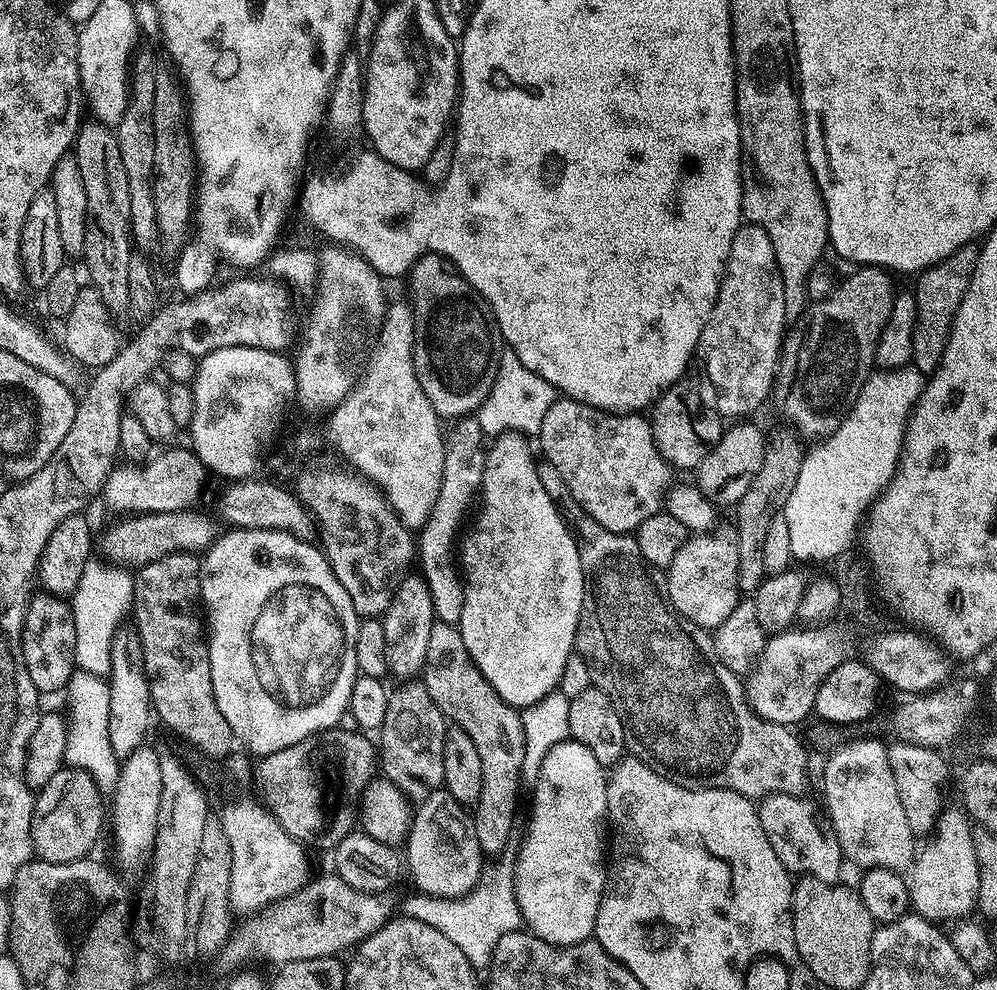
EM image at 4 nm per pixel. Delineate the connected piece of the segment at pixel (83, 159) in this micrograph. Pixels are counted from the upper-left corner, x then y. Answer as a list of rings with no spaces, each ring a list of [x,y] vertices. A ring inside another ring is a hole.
[[[92,118],[81,123],[76,133],[74,159],[78,174],[82,174],[82,186],[86,190],[86,204],[90,227],[84,243],[83,261],[88,262],[88,276],[98,289],[109,309],[127,309],[129,275],[134,267],[132,252],[132,227],[130,226],[130,181],[126,178],[126,166],[122,166],[122,150],[116,141],[116,133],[109,125]]]

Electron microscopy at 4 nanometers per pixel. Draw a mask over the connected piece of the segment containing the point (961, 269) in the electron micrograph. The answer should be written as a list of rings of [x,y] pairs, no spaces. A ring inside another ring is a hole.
[[[975,243],[964,244],[958,250],[954,250],[954,254],[942,258],[942,262],[925,268],[919,273],[917,280],[920,281],[917,282],[916,288],[914,287],[916,321],[911,367],[925,374],[938,370],[946,354],[946,342],[952,333],[952,324],[956,320],[958,306],[962,306],[962,298],[970,286],[979,257],[980,249]]]

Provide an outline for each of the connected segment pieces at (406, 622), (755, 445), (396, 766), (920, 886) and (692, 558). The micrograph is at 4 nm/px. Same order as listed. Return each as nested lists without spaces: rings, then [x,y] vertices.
[[[409,575],[400,584],[395,585],[394,595],[388,601],[388,610],[383,613],[382,623],[384,625],[384,666],[389,673],[393,672],[404,682],[409,678],[416,678],[423,673],[426,662],[426,646],[430,642],[430,630],[434,623],[434,609],[432,606],[432,591],[428,589],[428,581],[415,575]]]
[[[736,422],[733,428],[725,427],[720,433],[720,440],[702,458],[700,465],[694,470],[694,483],[709,502],[717,506],[734,506],[750,490],[754,482],[754,474],[762,470],[762,458],[766,447],[766,435],[752,422]]]
[[[422,682],[403,683],[397,692],[393,691],[389,695],[386,718],[378,730],[378,737],[380,736],[380,764],[378,760],[378,768],[390,782],[394,782],[394,786],[398,786],[398,790],[404,792],[409,801],[425,800],[431,792],[437,791],[443,785],[442,746],[448,730],[449,725],[444,719],[442,710],[438,710],[438,706],[434,706],[434,698],[430,698],[430,694]]]
[[[945,807],[936,817],[935,827],[927,837],[929,840],[917,851],[910,868],[908,895],[915,915],[933,922],[950,922],[967,917],[971,913],[968,911],[977,907],[980,867],[972,830],[970,817],[963,807]]]
[[[692,534],[688,541],[674,556],[674,562],[666,570],[668,578],[668,601],[672,603],[672,610],[677,617],[683,618],[689,625],[697,624],[704,630],[714,630],[730,618],[740,600],[738,588],[738,550],[731,539],[717,534]]]

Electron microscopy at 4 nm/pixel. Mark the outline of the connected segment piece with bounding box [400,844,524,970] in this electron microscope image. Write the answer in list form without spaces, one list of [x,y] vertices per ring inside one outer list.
[[[510,844],[501,853],[498,866],[487,865],[482,871],[479,882],[458,899],[438,899],[423,893],[411,893],[400,908],[401,915],[425,922],[428,926],[445,934],[454,943],[472,966],[485,969],[492,960],[493,950],[498,940],[508,933],[519,931],[523,927],[523,916],[517,904],[515,894],[515,860],[519,847]]]

